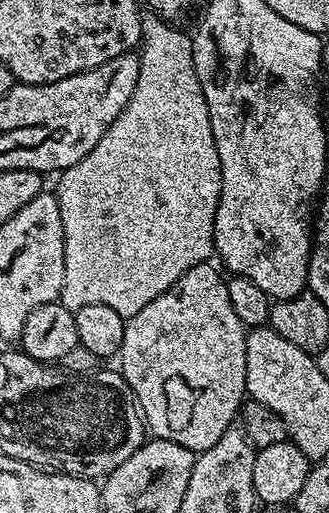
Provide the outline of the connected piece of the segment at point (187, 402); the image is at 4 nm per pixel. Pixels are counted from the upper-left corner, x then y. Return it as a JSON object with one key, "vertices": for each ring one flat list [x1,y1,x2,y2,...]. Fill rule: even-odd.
{"vertices":[[207,262,192,266,164,294,152,298,144,310,129,317,120,353,121,374,134,391,149,435,176,442,195,454,220,442,220,434,235,423,246,396,247,329,232,310,227,277,212,265]]}

